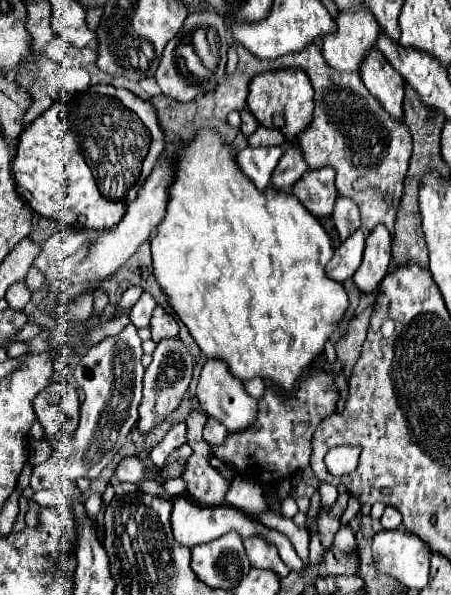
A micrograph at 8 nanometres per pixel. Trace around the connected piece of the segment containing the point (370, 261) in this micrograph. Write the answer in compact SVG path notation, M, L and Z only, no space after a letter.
M376 225L376 229L368 233L362 265L354 273L354 283L358 285L360 291L378 289L380 281L388 273L388 265L392 257L390 245L392 245L392 237L388 229L384 229L384 225Z

